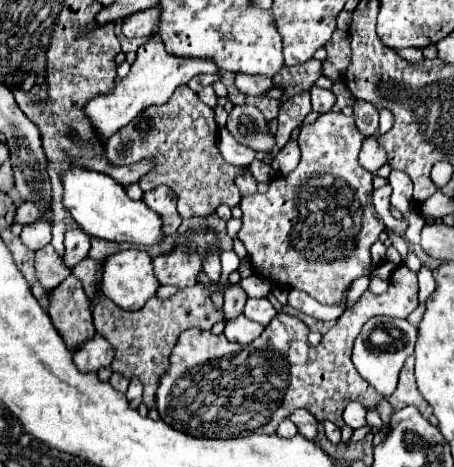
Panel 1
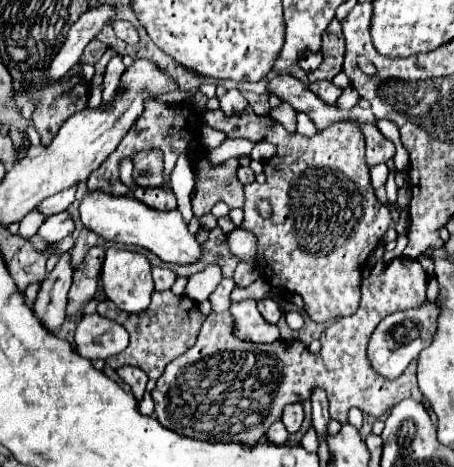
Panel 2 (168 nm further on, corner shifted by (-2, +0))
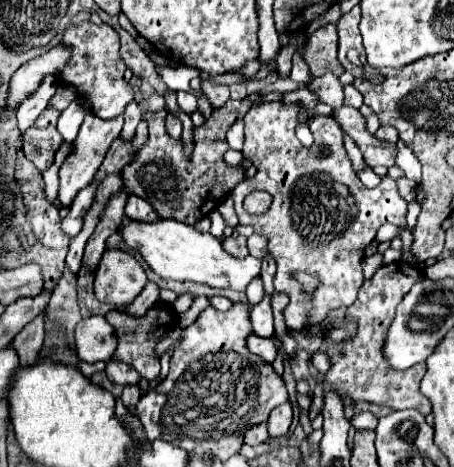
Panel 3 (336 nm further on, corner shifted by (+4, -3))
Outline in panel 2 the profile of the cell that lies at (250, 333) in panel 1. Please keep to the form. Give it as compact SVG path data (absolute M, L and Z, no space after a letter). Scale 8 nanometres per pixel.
M243 299L239 303L233 303L231 315L235 317L235 335L243 341L275 343L281 339L277 325L267 325L267 321L263 321L255 299Z

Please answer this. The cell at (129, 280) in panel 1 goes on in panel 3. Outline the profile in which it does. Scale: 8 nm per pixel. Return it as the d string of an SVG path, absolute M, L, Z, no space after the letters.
M119 248L105 250L99 266L95 268L95 296L101 302L125 308L145 288L147 276L143 266Z

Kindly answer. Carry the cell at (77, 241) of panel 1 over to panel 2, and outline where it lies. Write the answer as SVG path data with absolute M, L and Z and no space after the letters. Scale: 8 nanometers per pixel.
M61 253L55 269L43 279L37 301L33 305L35 317L51 333L55 333L65 321L65 307L67 307L67 293L71 287L71 275L73 275L73 269L69 265L69 253Z

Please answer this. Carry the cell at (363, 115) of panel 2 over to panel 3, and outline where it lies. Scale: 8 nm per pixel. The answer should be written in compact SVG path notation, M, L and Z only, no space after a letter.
M380 126L375 136L381 141L396 144L399 140L399 134L393 126Z

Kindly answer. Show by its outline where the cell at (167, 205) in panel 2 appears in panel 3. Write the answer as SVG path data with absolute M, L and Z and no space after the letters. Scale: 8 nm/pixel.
M129 194L127 206L125 206L125 216L129 216L131 220L143 220L143 222L159 220L157 212L153 212L153 208L149 208L149 202L145 202L133 194Z

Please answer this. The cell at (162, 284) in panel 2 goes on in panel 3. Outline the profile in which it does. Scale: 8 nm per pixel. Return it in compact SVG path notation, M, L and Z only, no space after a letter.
M147 282L143 292L133 300L133 304L129 304L125 308L125 312L133 314L133 316L143 316L157 302L159 302L159 286L155 282Z

